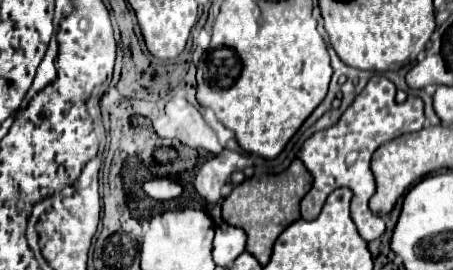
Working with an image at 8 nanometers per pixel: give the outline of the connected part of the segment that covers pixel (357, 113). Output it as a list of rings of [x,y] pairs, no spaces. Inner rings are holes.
[[[374,75],[368,81],[368,85],[364,87],[364,91],[354,99],[354,103],[342,113],[342,117],[338,119],[336,125],[322,129],[322,131],[316,131],[312,137],[308,137],[304,141],[298,157],[314,175],[314,185],[300,201],[302,219],[308,219],[308,221],[316,219],[326,197],[336,187],[348,187],[354,193],[352,219],[356,223],[360,237],[364,241],[374,241],[376,237],[380,237],[384,233],[384,219],[372,215],[368,209],[368,199],[372,197],[372,193],[376,189],[374,175],[370,171],[370,157],[380,145],[404,135],[404,133],[420,131],[424,127],[424,121],[426,121],[424,119],[424,103],[420,97],[408,95],[408,99],[404,103],[396,103],[394,95],[396,95],[394,83],[382,75]],[[352,151],[356,151],[356,159],[352,163],[348,163],[346,157]]]

